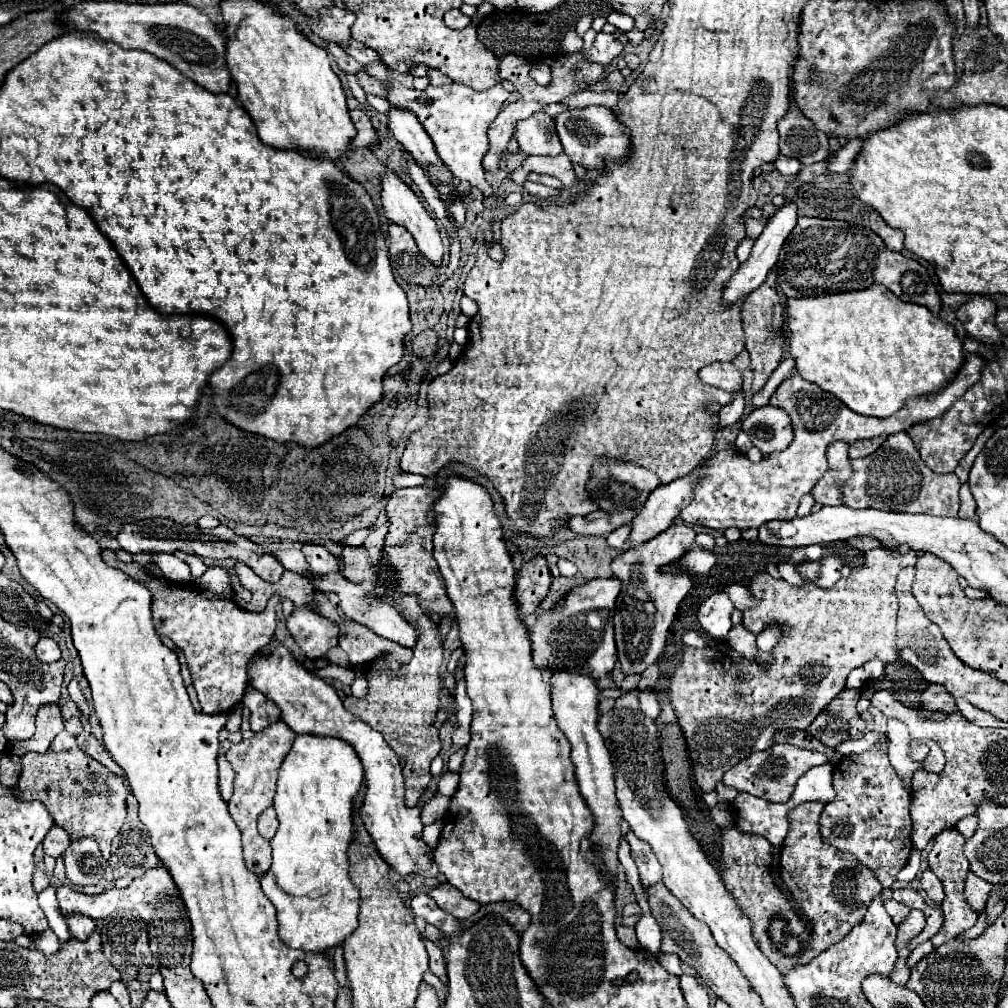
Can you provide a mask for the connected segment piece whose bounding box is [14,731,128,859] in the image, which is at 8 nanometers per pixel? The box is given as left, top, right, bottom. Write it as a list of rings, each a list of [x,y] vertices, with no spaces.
[[[62,731],[54,737],[48,753],[28,753],[20,757],[22,763],[22,771],[18,777],[18,783],[14,787],[14,795],[18,799],[26,799],[26,801],[42,801],[48,809],[48,813],[52,815],[54,823],[60,825],[62,829],[68,831],[70,839],[80,839],[80,837],[92,837],[96,843],[100,843],[102,855],[108,859],[110,857],[110,841],[112,837],[118,835],[120,827],[126,821],[126,795],[128,789],[124,785],[122,777],[116,777],[114,773],[108,773],[108,769],[94,761],[90,755],[86,755],[78,745],[76,745],[76,737],[70,735],[68,731]]]

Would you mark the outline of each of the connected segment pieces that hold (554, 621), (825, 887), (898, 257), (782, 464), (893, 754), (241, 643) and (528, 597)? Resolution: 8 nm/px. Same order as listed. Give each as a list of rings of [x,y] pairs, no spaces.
[[[592,579],[584,585],[572,587],[564,595],[564,605],[560,611],[550,609],[534,617],[530,625],[532,659],[538,669],[568,669],[570,673],[584,673],[596,681],[598,689],[614,687],[610,671],[616,665],[616,643],[612,609],[620,593],[618,579]]]
[[[808,801],[794,807],[788,813],[790,831],[780,851],[780,867],[782,867],[780,875],[794,897],[800,917],[806,921],[806,927],[810,929],[810,941],[806,947],[802,947],[796,937],[788,937],[784,931],[786,921],[780,917],[772,919],[768,927],[768,935],[776,945],[776,949],[782,951],[784,955],[796,955],[800,963],[812,961],[824,949],[842,941],[852,931],[852,927],[856,927],[862,921],[866,907],[882,891],[882,885],[876,881],[874,873],[868,867],[860,865],[860,861],[852,857],[852,853],[838,851],[834,845],[822,841],[818,825],[822,809],[824,803],[820,801]]]
[[[798,217],[798,225],[792,229],[784,249],[780,251],[776,273],[778,287],[784,297],[816,297],[838,291],[866,289],[872,283],[882,283],[906,303],[924,305],[934,315],[940,311],[940,295],[926,267],[922,267],[916,259],[908,259],[902,253],[886,249],[884,241],[862,225]]]
[[[970,355],[960,367],[960,373],[956,373],[956,377],[940,393],[936,393],[936,397],[912,397],[912,401],[908,401],[908,405],[904,405],[900,413],[894,413],[894,417],[886,419],[852,413],[852,409],[844,407],[844,403],[832,397],[832,393],[824,393],[820,387],[810,385],[810,381],[804,381],[798,373],[790,375],[780,383],[770,399],[770,405],[784,409],[792,419],[794,441],[790,443],[790,447],[766,455],[760,463],[752,463],[744,453],[738,453],[736,449],[714,453],[700,473],[700,479],[692,491],[694,495],[690,505],[680,513],[682,521],[726,531],[730,527],[760,527],[774,519],[794,519],[800,499],[810,493],[816,481],[826,473],[826,447],[830,443],[852,443],[858,439],[874,439],[878,435],[894,435],[908,431],[914,423],[924,423],[928,419],[940,417],[958,397],[964,395],[968,387],[972,387],[980,379],[982,367],[984,359],[980,355]]]
[[[888,719],[886,735],[890,739],[888,757],[890,757],[892,765],[898,769],[900,777],[906,779],[906,787],[910,789],[910,777],[912,777],[914,769],[918,769],[918,763],[908,757],[908,743],[910,743],[908,729],[898,719]]]
[[[102,551],[102,559],[152,591],[154,629],[158,635],[170,637],[174,645],[182,649],[192,673],[192,685],[198,693],[202,713],[222,713],[240,703],[248,687],[246,663],[260,647],[272,641],[276,629],[274,607],[278,605],[280,597],[274,595],[262,613],[250,613],[242,611],[234,599],[204,597],[198,593],[194,583],[174,583],[162,577],[148,577],[148,571],[142,565],[122,563],[112,551]]]
[[[534,557],[520,569],[514,591],[514,599],[520,609],[520,619],[528,619],[534,615],[536,607],[546,597],[550,583],[552,575],[544,557]]]

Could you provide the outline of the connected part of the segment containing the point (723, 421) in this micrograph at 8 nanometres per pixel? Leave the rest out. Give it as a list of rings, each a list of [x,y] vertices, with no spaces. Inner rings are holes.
[[[736,393],[734,401],[732,401],[730,405],[724,405],[722,411],[720,411],[720,415],[718,415],[718,419],[720,419],[720,421],[718,421],[719,428],[724,429],[724,427],[734,425],[736,421],[740,421],[740,417],[742,417],[742,413],[744,413],[744,405],[746,405],[744,393]]]

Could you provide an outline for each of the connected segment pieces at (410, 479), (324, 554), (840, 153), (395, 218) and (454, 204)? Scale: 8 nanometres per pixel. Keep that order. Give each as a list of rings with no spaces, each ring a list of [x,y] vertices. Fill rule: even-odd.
[[[396,473],[394,479],[392,479],[392,489],[390,493],[386,493],[386,497],[390,497],[394,491],[398,489],[406,489],[406,487],[418,487],[418,485],[424,485],[426,479],[422,475],[414,475],[414,473]]]
[[[302,545],[302,553],[314,573],[340,571],[336,557],[332,553],[328,553],[322,545]]]
[[[850,139],[844,147],[840,147],[838,151],[832,151],[828,155],[828,169],[836,171],[836,173],[848,173],[858,151],[862,147],[862,139]]]
[[[386,169],[384,177],[382,177],[382,207],[384,207],[386,219],[390,223],[398,223],[398,225],[406,227],[410,231],[410,235],[414,237],[420,253],[426,255],[428,261],[434,267],[440,267],[442,265],[444,247],[442,247],[442,239],[440,239],[440,231],[436,227],[436,221],[428,215],[428,211],[424,209],[424,205],[420,203],[420,199],[414,195],[414,191],[402,179],[398,179],[398,175],[392,169]]]
[[[446,197],[446,199],[442,199],[442,201],[446,203],[448,211],[450,211],[450,213],[452,213],[452,217],[456,219],[456,223],[458,223],[458,225],[462,225],[462,223],[464,223],[464,205],[462,205],[462,201],[460,201],[460,199],[450,201],[448,197]]]

